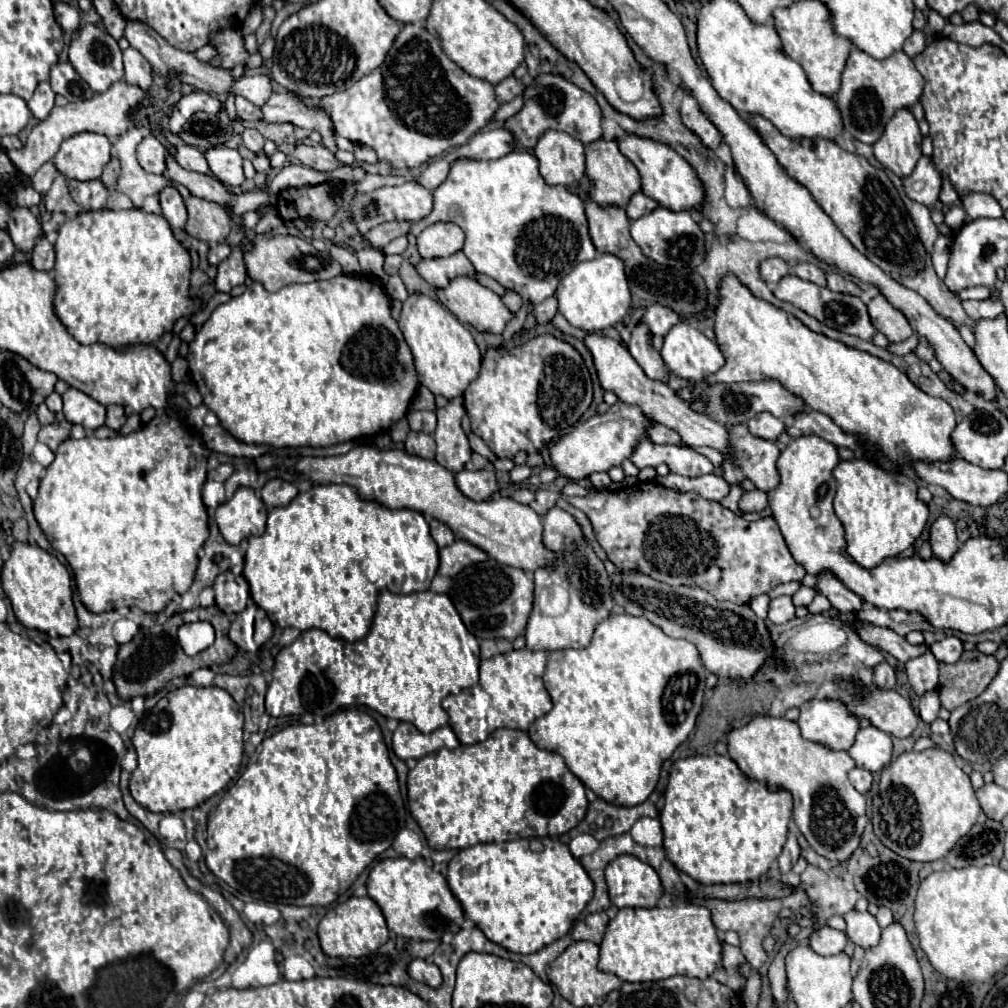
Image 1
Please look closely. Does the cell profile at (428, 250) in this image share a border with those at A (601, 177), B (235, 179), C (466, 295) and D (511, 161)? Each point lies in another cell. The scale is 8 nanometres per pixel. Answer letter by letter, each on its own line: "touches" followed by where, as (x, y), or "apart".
A: apart
B: apart
C: apart
D: touches (445, 221)

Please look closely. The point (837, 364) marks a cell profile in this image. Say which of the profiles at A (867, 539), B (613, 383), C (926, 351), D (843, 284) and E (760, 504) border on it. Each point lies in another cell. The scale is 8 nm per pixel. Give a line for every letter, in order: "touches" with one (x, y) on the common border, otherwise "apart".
A: touches (885, 466)
B: touches (680, 396)
C: apart
D: apart
E: apart

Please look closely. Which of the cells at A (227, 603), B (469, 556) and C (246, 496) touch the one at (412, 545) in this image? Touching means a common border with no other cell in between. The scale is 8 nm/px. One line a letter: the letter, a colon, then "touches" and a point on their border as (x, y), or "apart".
A: touches (248, 585)
B: touches (438, 560)
C: touches (264, 527)

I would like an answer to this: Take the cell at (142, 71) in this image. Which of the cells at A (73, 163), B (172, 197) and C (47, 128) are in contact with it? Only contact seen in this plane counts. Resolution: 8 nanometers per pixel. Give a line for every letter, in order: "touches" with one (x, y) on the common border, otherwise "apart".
A: apart
B: apart
C: touches (140, 85)

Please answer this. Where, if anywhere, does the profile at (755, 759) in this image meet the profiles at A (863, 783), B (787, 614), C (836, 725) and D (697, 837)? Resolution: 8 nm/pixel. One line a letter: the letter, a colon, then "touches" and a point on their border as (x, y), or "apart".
A: touches (852, 784)
B: apart
C: touches (817, 741)
D: touches (765, 783)

